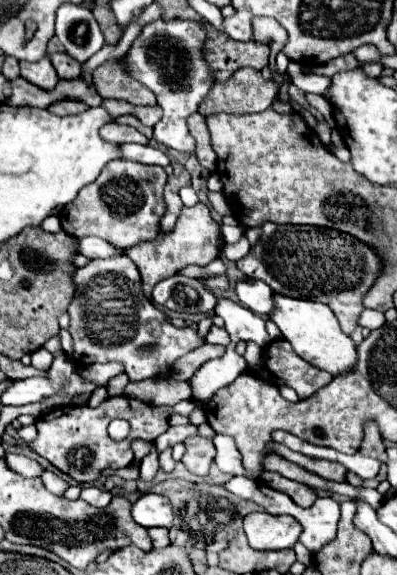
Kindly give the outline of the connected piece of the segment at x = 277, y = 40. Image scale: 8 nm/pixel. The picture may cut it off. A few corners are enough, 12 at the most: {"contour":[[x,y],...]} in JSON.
{"contour":[[274,18],[252,20],[253,39],[270,40],[269,68],[286,44],[286,30]]}

